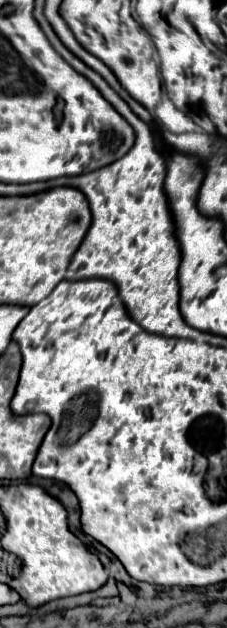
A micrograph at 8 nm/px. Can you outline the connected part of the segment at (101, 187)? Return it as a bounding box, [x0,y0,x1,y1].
[53,71,211,343]

